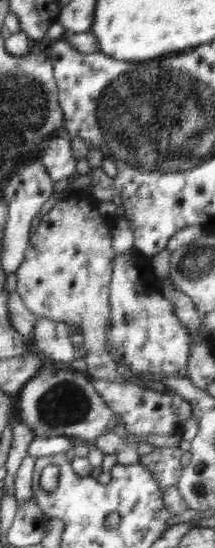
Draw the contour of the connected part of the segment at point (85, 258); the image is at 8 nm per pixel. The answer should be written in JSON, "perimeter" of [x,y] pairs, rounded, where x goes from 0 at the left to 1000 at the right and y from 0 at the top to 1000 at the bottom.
{"perimeter":[[[284,370],[247,374],[219,392],[186,394],[163,425],[140,429],[140,445],[112,462],[98,484],[74,491],[74,533],[102,551],[181,578],[223,580],[270,589],[293,588],[349,595],[386,611],[386,631],[405,639],[405,686],[470,695],[553,695],[549,662],[488,641],[488,624],[516,589],[507,560],[507,522],[521,507],[526,474],[544,465],[521,453],[521,416],[498,411],[493,398],[460,389],[451,374],[414,370]]]}

